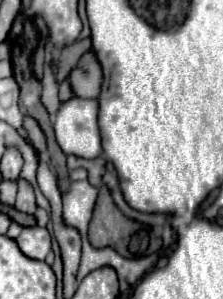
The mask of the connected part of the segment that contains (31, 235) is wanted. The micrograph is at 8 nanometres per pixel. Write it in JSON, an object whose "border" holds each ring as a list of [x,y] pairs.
{"border":[[[24,227],[22,233],[16,239],[20,251],[30,257],[30,259],[38,259],[44,261],[48,251],[50,251],[50,233],[46,227]]]}

